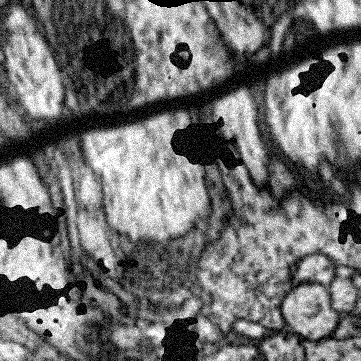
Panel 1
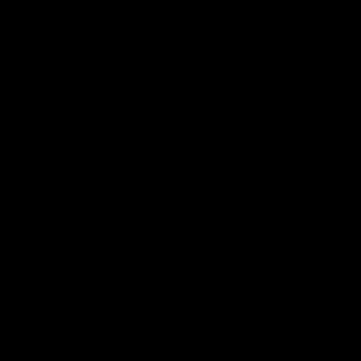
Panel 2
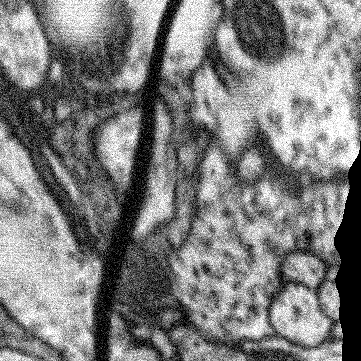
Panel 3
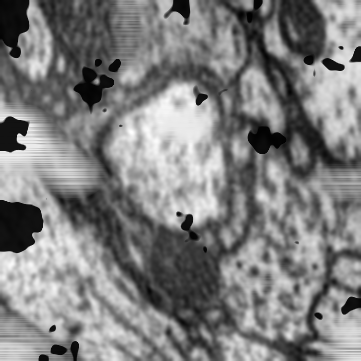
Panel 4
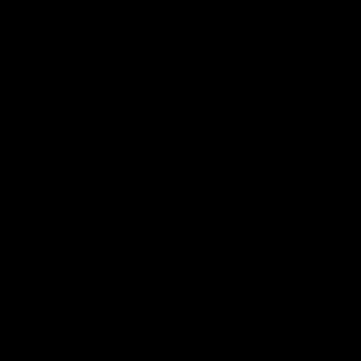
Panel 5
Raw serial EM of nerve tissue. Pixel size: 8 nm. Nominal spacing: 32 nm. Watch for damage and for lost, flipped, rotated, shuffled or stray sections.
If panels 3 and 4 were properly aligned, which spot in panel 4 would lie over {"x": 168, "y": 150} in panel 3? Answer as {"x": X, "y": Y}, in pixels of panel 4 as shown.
{"x": 215, "y": 147}

